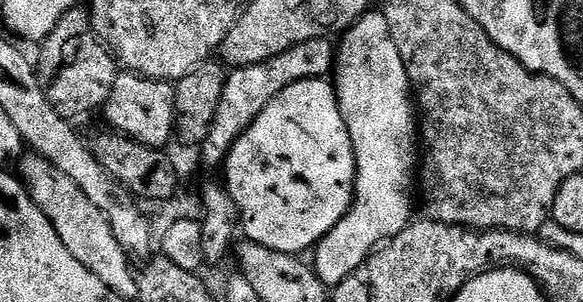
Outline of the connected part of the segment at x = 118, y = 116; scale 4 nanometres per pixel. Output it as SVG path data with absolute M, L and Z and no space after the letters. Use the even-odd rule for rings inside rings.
M121 72L113 82L113 91L103 107L105 118L118 134L126 134L145 146L168 147L177 125L177 92L169 80L146 78L136 72Z

